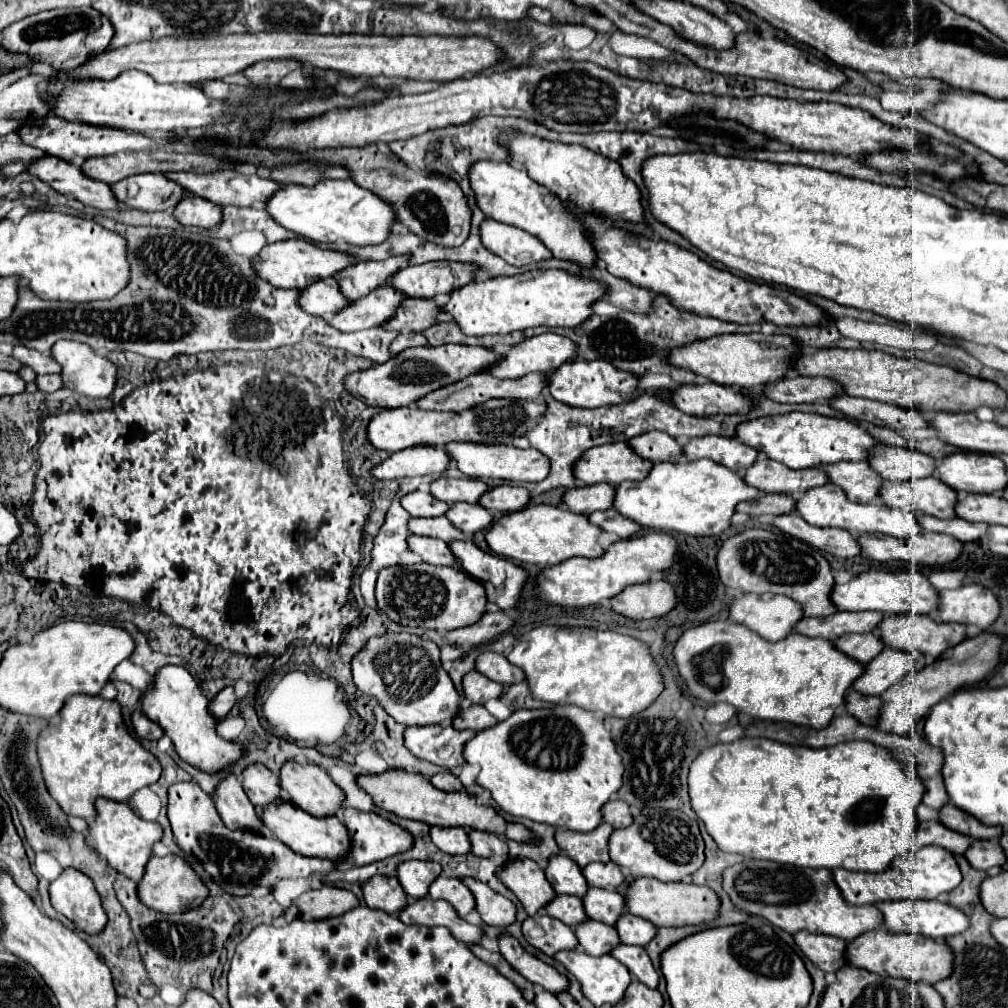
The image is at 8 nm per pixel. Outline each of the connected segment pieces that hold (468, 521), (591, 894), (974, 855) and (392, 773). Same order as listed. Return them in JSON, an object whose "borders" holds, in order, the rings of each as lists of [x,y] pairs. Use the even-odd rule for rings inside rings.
{"borders":[[[[457,502],[447,510],[447,518],[451,520],[451,524],[461,530],[463,534],[471,536],[477,530],[485,530],[487,526],[491,526],[493,516],[479,504],[469,504],[469,502]]],[[[591,886],[581,900],[585,906],[585,914],[591,920],[599,920],[599,922],[605,922],[611,926],[625,912],[623,896],[617,890],[605,890],[605,888]]],[[[971,840],[971,846],[965,852],[967,862],[971,862],[971,866],[975,866],[977,870],[991,870],[995,866],[1003,866],[1005,864],[1005,854],[999,846],[999,840]]],[[[393,768],[381,774],[357,776],[357,784],[373,798],[373,804],[377,808],[383,808],[395,816],[421,820],[429,826],[465,826],[465,828],[477,828],[477,830],[491,830],[499,836],[507,836],[517,842],[531,840],[531,834],[523,826],[505,822],[491,806],[477,806],[475,798],[469,796],[467,792],[443,792],[415,772]]]]}

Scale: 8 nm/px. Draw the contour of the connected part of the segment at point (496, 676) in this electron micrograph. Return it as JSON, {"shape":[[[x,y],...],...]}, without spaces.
{"shape":[[[481,652],[475,660],[475,668],[477,668],[477,672],[483,672],[487,678],[491,678],[503,686],[525,680],[523,670],[513,666],[503,654],[495,654],[495,652]]]}

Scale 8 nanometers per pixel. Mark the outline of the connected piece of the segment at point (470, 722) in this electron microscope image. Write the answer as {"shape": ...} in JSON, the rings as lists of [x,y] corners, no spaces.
{"shape":[[[477,704],[461,708],[459,714],[453,718],[453,728],[457,728],[457,730],[477,732],[477,730],[485,730],[495,724],[497,724],[497,720],[483,706],[477,706]]]}

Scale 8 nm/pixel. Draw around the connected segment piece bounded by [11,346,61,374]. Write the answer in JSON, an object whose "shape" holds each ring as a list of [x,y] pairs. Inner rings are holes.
{"shape":[[[15,346],[11,356],[17,358],[21,364],[33,368],[35,374],[59,374],[61,372],[61,366],[51,356],[45,356],[27,346]]]}

